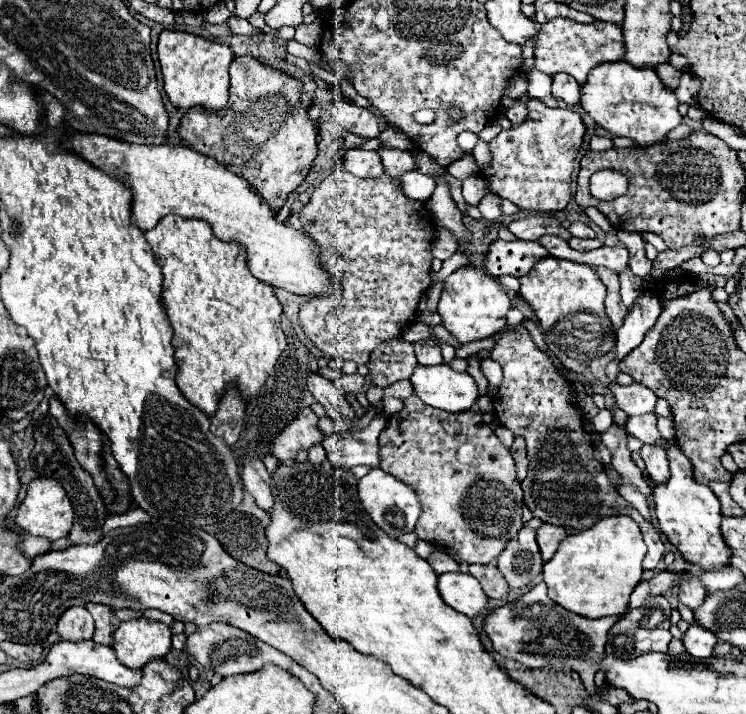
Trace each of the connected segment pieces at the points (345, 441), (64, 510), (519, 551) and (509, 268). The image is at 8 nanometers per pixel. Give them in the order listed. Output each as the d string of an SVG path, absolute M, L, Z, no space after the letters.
M374 418L368 428L356 434L334 434L326 436L324 448L328 452L328 460L340 468L354 468L358 464L366 464L370 468L380 464L380 418Z
M36 478L36 480L32 480L28 484L26 498L22 500L18 510L14 512L14 522L20 528L30 532L32 536L44 536L44 538L50 538L50 540L58 540L58 538L68 536L68 532L72 528L72 518L74 518L72 504L70 504L64 488L54 478Z
M524 526L498 558L498 570L508 582L510 590L528 588L542 574L544 560L536 544L536 532Z
M498 238L488 246L482 270L486 270L488 276L494 278L502 274L518 278L524 276L534 266L534 262L544 256L548 256L548 252L538 242L522 242L522 240L504 242Z

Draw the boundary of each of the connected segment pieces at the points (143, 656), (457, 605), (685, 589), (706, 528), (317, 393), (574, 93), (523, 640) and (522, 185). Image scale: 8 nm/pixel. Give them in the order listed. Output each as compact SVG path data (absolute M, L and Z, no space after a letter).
M136 618L120 622L114 632L114 652L128 668L142 668L152 658L164 658L172 648L172 632L162 622Z
M440 574L438 592L448 606L452 606L456 612L466 614L468 618L476 618L488 608L488 596L484 594L480 582L472 574Z
M682 580L680 582L680 594L678 594L678 600L688 606L690 610L696 610L700 608L700 604L704 604L704 598L706 598L706 588L702 586L700 580Z
M668 446L668 462L670 462L670 478L658 486L654 486L654 512L658 518L660 530L668 536L668 540L680 550L680 554L692 562L700 564L704 570L722 568L730 560L730 548L724 544L720 534L720 502L714 492L694 480L694 470L690 458L676 446Z
M310 372L308 374L308 390L328 410L330 418L334 418L334 420L338 420L338 418L356 418L356 414L350 408L344 392L340 388L334 388L334 382L330 382L328 378L324 378L316 372Z
M564 72L552 76L552 96L558 100L564 100L566 104L576 104L580 100L580 86L572 76L566 76Z
M540 582L522 598L490 612L486 616L486 632L494 644L494 650L500 652L504 658L514 658L528 668L564 664L580 674L588 692L594 692L594 674L598 672L598 660L602 660L604 656L606 636L622 616L626 616L626 612L602 620L578 616L554 604L546 594L546 584Z
M538 98L528 100L528 120L520 126L512 126L508 132L502 130L492 142L492 166L484 172L488 188L514 202L520 208L534 212L564 210L572 198L570 174L574 158L582 144L584 122L580 114L562 108L548 108Z

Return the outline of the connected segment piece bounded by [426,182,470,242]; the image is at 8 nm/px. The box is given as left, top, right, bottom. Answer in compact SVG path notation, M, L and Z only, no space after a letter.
M444 182L436 184L436 190L434 190L432 198L426 202L426 206L432 212L432 216L436 218L438 226L452 230L452 234L458 242L464 242L470 238L470 234L466 232L466 228L462 224L462 212L456 208L456 204L448 192L448 186Z

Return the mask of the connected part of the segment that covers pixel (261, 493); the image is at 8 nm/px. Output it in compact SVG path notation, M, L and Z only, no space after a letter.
M244 460L242 484L254 496L256 504L270 514L274 508L272 474L266 470L266 466L260 460Z

